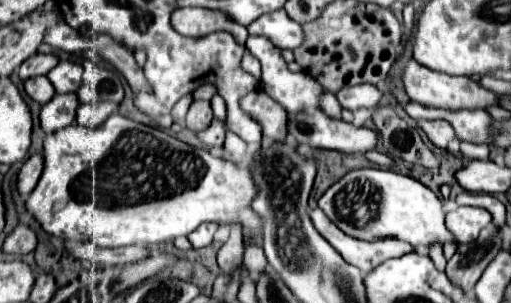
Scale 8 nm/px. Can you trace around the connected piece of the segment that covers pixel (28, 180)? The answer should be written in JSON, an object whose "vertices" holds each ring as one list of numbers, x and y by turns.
{"vertices":[[32,155,32,157,22,165,22,169,18,171,18,183,16,183,20,197,28,197,28,193,36,187,42,169,44,169,44,159,42,159,42,155]]}

